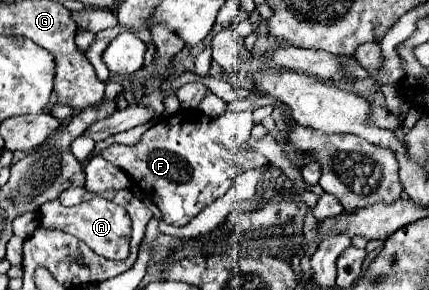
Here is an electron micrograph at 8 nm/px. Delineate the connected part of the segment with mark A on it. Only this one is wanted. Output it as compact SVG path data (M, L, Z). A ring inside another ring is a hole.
M94 197L92 201L86 201L86 203L76 205L76 207L62 207L62 205L46 203L40 207L40 223L44 227L58 227L58 229L78 237L90 249L94 249L98 255L102 255L106 259L122 261L130 253L130 231L132 231L130 215L120 205L110 203L106 199L100 199L100 197ZM72 209L76 213L72 213Z

